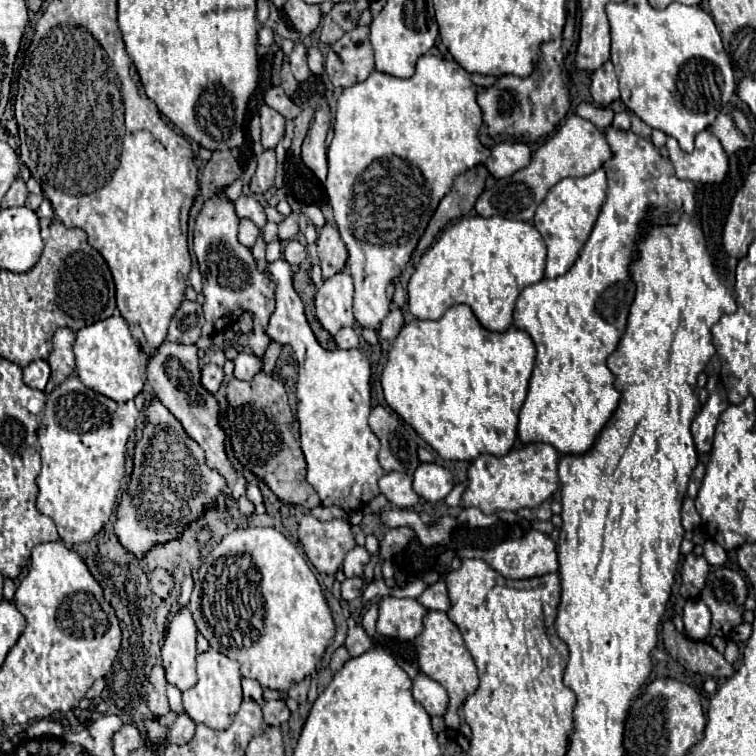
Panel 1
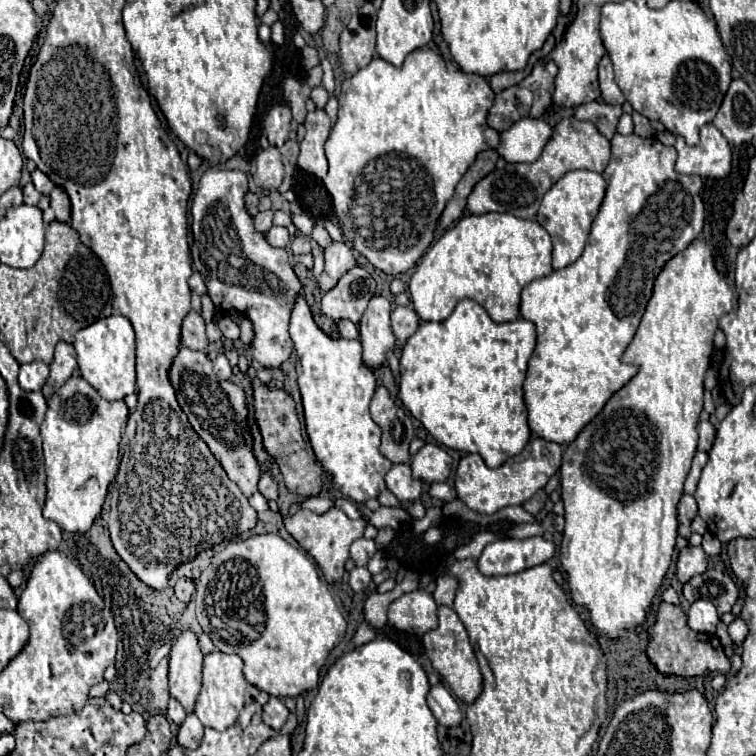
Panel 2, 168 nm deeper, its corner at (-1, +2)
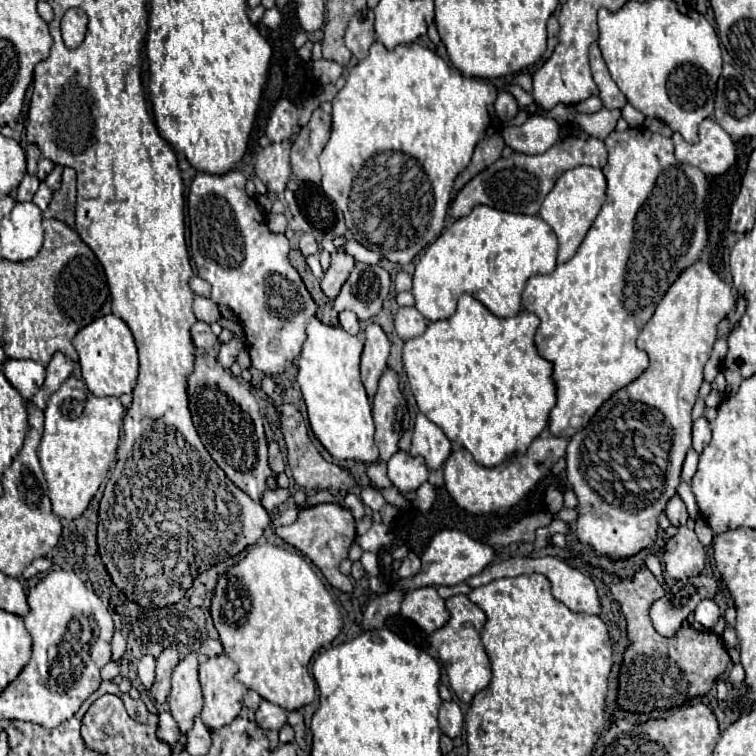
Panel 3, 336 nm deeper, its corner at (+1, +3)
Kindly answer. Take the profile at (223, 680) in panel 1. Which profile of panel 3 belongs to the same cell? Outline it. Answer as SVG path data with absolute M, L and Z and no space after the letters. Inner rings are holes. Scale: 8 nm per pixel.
M225 654L199 664L199 682L205 698L201 720L205 726L217 730L239 716L247 688L235 678L235 674L237 664Z

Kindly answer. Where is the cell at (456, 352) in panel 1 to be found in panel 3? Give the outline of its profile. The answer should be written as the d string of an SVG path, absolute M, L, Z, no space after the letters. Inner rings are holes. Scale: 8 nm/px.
M463 294L459 298L459 304L457 304L457 312L447 318L447 320L437 320L437 322L431 322L427 332L405 342L405 348L403 348L403 366L407 370L407 380L409 380L409 386L411 386L411 392L417 400L417 406L419 410L435 424L439 424L443 428L443 432L447 434L447 438L451 442L457 442L459 446L467 448L475 462L477 464L483 464L485 468L491 468L491 466L497 466L497 464L503 464L505 460L517 456L519 452L525 452L527 450L527 444L531 444L531 440L535 440L549 424L549 412L551 408L555 406L555 380L553 380L553 364L543 358L539 352L537 352L537 344L535 344L535 332L537 332L537 326L539 326L539 318L533 314L533 312L521 312L517 316L511 316L511 318L499 318L495 314L491 314L477 298L469 296L469 294Z

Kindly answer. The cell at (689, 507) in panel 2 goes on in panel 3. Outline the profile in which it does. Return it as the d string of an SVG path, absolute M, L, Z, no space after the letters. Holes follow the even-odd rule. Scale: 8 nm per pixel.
M677 494L667 502L665 514L667 514L667 518L669 518L669 522L671 522L673 526L683 526L683 524L689 520L689 514L687 514L685 502L683 502Z

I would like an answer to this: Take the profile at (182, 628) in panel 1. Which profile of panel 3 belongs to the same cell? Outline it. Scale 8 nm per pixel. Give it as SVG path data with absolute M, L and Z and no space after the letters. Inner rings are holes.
M193 652L181 658L177 668L173 670L173 690L169 694L169 706L181 734L187 734L193 728L195 716L199 716L203 708L203 696L197 678L197 656Z

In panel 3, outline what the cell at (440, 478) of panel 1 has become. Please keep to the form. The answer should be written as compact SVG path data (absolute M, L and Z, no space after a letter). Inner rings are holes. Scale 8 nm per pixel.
M417 414L415 428L413 428L411 454L423 456L425 464L431 470L435 470L435 468L441 468L447 456L451 454L451 442L435 422L425 418L423 414Z

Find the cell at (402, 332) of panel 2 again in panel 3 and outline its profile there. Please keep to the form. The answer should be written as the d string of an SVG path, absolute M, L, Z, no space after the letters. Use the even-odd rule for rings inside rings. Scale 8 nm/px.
M399 308L395 314L395 330L401 340L411 340L427 330L427 318L417 308Z

